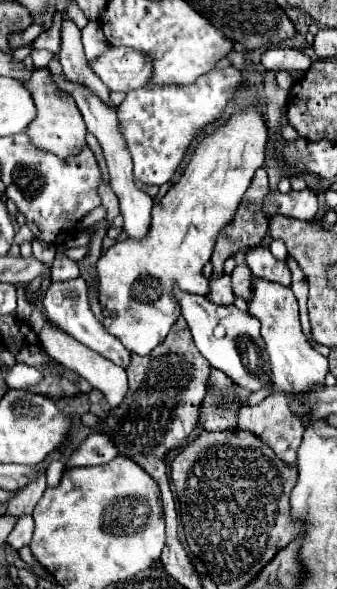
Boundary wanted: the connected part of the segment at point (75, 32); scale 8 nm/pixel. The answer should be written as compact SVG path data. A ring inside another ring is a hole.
M64 17L64 23L62 23L60 63L62 63L64 75L70 81L88 87L96 97L100 97L104 103L108 103L108 107L114 107L108 87L104 87L104 83L88 67L88 59L84 55L82 41L80 41L80 29L68 17Z

